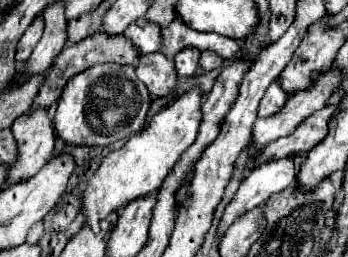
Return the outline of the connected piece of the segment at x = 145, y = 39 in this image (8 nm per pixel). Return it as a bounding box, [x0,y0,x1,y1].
[124,18,162,56]

